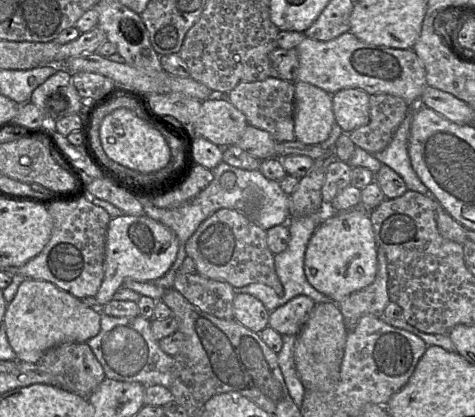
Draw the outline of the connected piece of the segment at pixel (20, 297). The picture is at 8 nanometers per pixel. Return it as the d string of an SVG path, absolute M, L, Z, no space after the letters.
M27 278L20 284L14 299L8 303L3 321L6 325L8 341L17 355L17 359L37 363L48 349L56 345L86 342L96 336L101 328L101 313L51 282Z

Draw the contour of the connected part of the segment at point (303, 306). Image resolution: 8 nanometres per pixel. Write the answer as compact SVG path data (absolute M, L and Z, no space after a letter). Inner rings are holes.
M298 295L270 312L268 326L280 335L298 336L315 305L310 297Z

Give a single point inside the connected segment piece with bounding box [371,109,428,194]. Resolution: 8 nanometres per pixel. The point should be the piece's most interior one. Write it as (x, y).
(395, 155)

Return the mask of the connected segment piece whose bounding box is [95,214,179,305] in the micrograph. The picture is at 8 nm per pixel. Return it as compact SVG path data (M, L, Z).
M146 214L112 218L107 229L104 278L96 300L100 305L108 303L126 279L147 282L162 277L174 263L178 249L175 233Z

